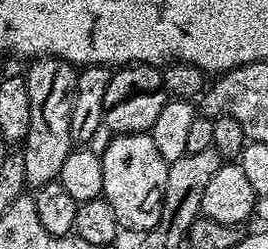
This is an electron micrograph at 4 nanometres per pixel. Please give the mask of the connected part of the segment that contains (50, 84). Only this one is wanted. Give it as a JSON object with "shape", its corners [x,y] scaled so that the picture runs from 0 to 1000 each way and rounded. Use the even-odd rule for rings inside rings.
{"shape":[[[127,237],[90,289],[101,378],[112,394],[112,514],[86,562],[86,683],[101,691],[93,731],[134,759],[213,731],[220,679],[250,647],[280,578],[265,566],[265,438],[287,386],[287,285],[272,257],[231,237]]]}

